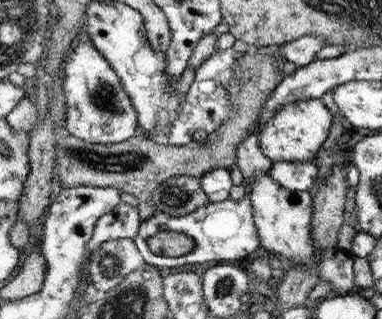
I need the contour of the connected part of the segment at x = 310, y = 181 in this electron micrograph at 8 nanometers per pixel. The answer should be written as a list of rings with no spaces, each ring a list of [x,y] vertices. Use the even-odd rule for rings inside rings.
[[[315,158],[306,162],[273,162],[269,173],[280,186],[296,192],[309,191],[319,178]]]

